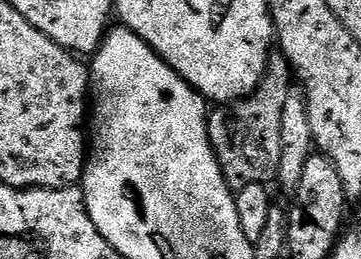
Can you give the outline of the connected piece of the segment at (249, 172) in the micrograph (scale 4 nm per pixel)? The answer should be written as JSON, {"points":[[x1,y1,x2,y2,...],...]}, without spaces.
{"points":[[280,53,271,54,260,85,249,99,218,105,206,120,210,147,218,155,218,164,232,189,257,183,273,184,280,169,280,128,284,118,284,104,292,90,290,63]]}

